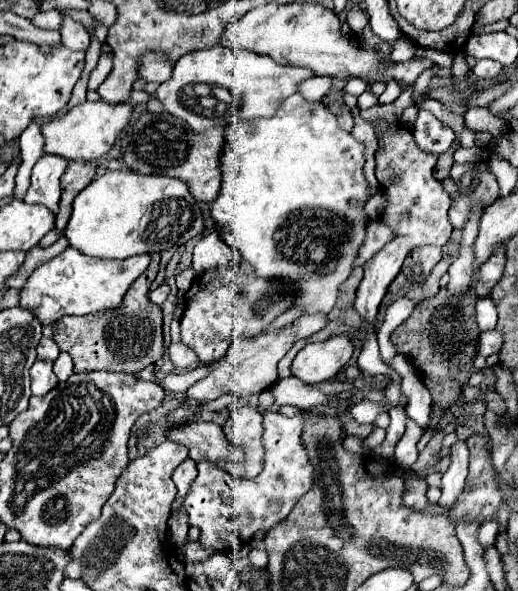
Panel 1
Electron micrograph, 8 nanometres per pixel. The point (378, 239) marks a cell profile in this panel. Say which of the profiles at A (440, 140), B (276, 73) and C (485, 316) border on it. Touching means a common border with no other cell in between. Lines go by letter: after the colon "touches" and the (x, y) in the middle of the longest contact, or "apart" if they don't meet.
A: apart
B: apart
C: apart

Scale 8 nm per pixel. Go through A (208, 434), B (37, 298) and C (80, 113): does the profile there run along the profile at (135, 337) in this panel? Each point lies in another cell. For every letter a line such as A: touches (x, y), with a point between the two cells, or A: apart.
A: apart
B: touches (123, 297)
C: apart

